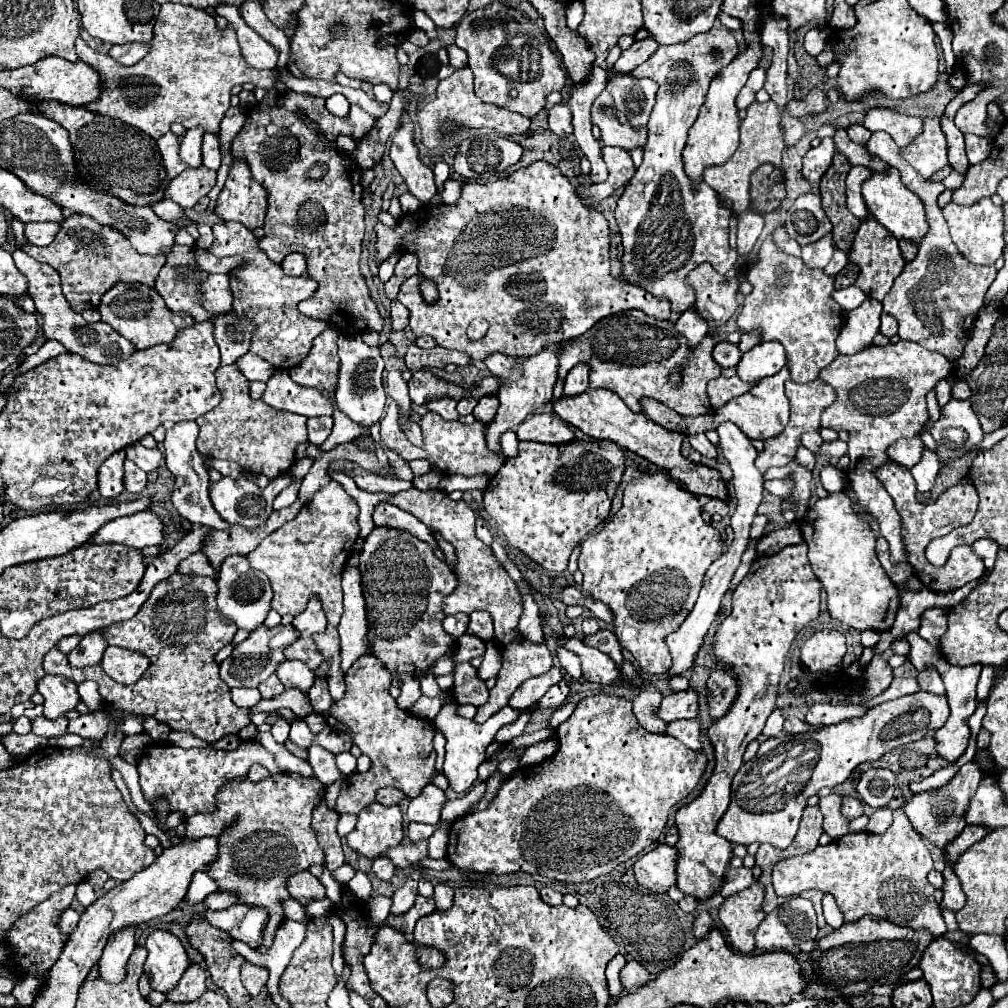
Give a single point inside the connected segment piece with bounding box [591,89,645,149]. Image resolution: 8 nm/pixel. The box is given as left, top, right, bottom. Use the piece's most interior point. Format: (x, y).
(614, 132)

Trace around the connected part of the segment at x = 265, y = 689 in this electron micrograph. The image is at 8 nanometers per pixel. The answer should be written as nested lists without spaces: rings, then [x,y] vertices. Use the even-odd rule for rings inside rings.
[[[271,675],[271,677],[269,677],[267,681],[263,681],[257,689],[261,691],[261,697],[263,697],[263,699],[271,699],[271,697],[281,695],[281,693],[285,691],[285,687],[283,687],[281,681],[277,679],[277,675]]]

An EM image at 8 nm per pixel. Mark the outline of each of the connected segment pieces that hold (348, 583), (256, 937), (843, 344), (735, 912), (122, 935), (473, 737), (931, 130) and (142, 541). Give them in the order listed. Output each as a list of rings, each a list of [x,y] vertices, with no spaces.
[[[347,565],[343,571],[343,615],[339,621],[341,637],[341,671],[345,673],[359,657],[365,655],[367,643],[367,619],[365,619],[365,599],[361,593],[361,575],[357,567]]]
[[[231,905],[221,911],[205,909],[201,919],[217,929],[229,933],[233,939],[247,943],[249,947],[257,947],[261,941],[261,931],[267,923],[265,909],[253,909],[247,905]]]
[[[865,299],[861,307],[849,311],[837,337],[837,351],[853,355],[871,345],[873,337],[879,333],[879,317],[881,301],[877,299]]]
[[[753,883],[749,889],[735,893],[723,901],[719,907],[719,919],[725,927],[729,945],[739,953],[753,953],[753,933],[763,921],[763,885]]]
[[[125,927],[113,933],[99,959],[99,977],[105,983],[125,979],[125,965],[135,951],[135,927]]]
[[[447,701],[443,705],[443,709],[439,711],[439,715],[435,717],[433,725],[445,735],[447,745],[445,745],[445,763],[443,763],[443,775],[449,779],[449,787],[455,793],[465,793],[471,789],[473,781],[477,779],[477,767],[485,761],[485,747],[495,739],[495,733],[507,725],[513,723],[515,719],[519,719],[519,715],[523,711],[513,709],[513,707],[503,707],[501,711],[497,711],[493,717],[489,717],[485,723],[475,723],[471,719],[463,719],[455,713],[457,703],[455,701]]]
[[[925,119],[923,133],[905,149],[901,155],[919,171],[925,179],[929,179],[935,171],[945,167],[947,161],[947,143],[941,131],[939,119]]]
[[[139,511],[133,515],[117,517],[105,523],[93,537],[93,545],[105,543],[123,543],[135,549],[143,549],[147,545],[161,545],[163,541],[163,523],[151,511]]]

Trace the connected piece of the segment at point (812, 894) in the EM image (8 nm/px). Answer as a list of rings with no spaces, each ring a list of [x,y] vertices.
[[[811,889],[811,891],[803,891],[801,897],[809,899],[813,905],[815,905],[815,911],[817,911],[817,919],[819,919],[819,927],[825,927],[825,919],[823,919],[822,899],[823,892],[817,891],[817,889]]]

